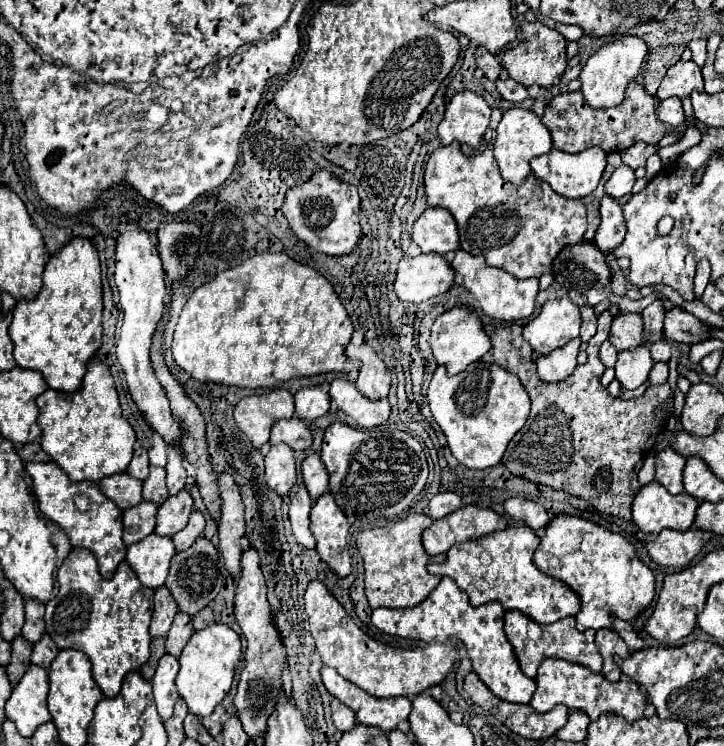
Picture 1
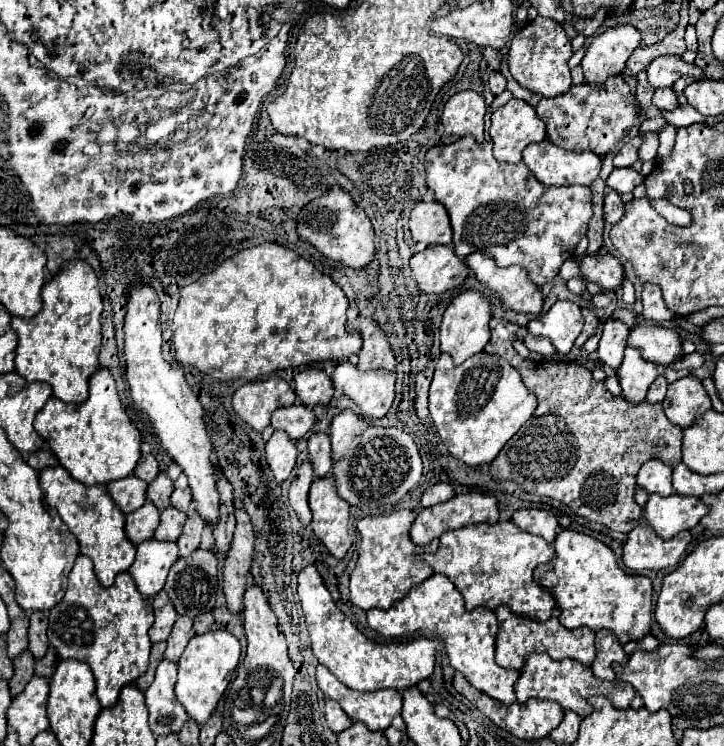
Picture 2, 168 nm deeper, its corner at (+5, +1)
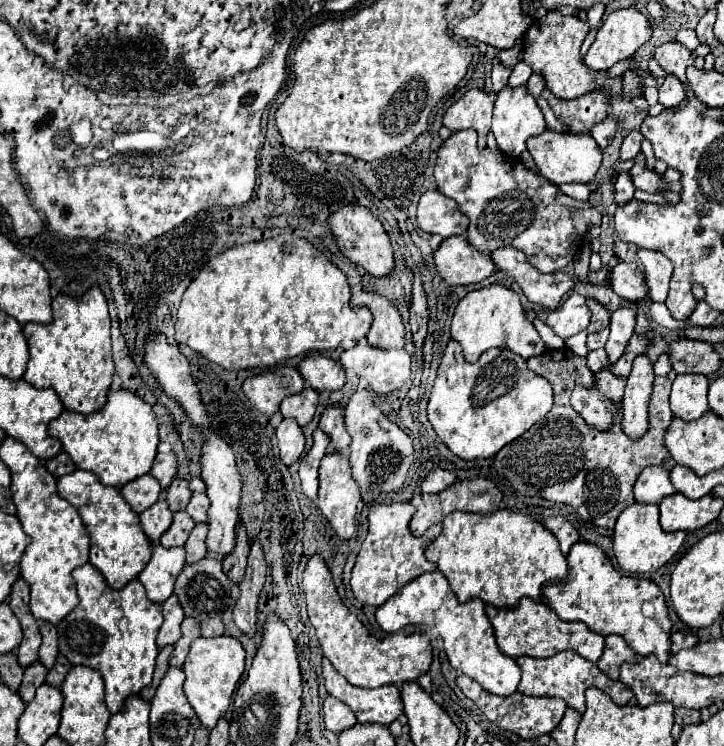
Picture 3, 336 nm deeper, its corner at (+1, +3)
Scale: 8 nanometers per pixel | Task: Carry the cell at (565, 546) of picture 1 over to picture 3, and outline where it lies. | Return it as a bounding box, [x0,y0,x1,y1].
[543,516,671,662]

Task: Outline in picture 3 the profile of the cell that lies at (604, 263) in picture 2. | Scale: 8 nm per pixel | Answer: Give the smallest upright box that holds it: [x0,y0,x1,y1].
[611,262,647,302]

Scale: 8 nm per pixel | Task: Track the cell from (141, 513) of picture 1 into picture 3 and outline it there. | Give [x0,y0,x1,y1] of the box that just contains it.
[139,498,173,542]

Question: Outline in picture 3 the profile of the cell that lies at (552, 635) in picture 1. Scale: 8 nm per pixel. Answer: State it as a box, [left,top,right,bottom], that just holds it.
[485,598,605,662]

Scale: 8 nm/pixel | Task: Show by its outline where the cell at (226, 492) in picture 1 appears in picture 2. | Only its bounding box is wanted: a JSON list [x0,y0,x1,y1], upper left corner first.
[223,508,255,614]

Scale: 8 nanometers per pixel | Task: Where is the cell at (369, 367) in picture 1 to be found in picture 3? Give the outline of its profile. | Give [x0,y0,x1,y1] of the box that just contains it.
[351,292,403,348]

